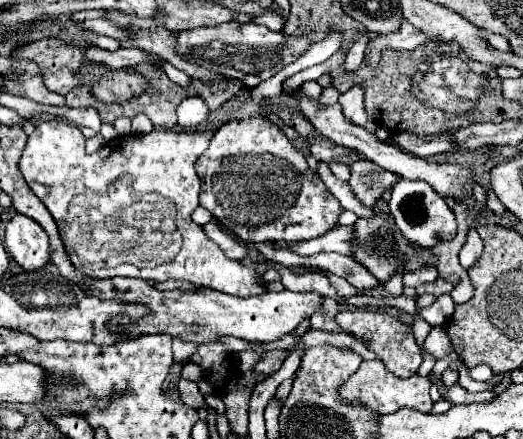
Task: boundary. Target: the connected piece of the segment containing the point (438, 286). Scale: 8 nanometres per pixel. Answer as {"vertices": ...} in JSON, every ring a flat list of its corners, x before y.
{"vertices":[[438,279,438,281,434,281,434,283,420,285,420,287,416,289,416,293,418,293,418,295,424,295,424,293,428,293,428,295,440,297,440,295,446,295,446,293,450,293,452,289,454,289,454,285,452,285,452,283,446,283,444,279]]}

